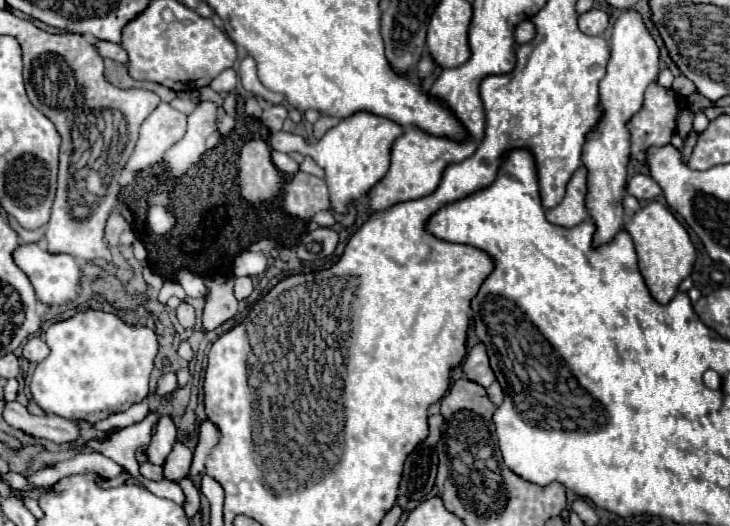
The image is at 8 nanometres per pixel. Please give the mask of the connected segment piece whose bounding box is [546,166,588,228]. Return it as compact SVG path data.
M580 166L568 186L566 186L566 196L564 200L546 210L546 220L554 226L562 226L562 228L574 228L576 222L582 224L588 220L588 212L584 208L584 196L586 196L586 168Z

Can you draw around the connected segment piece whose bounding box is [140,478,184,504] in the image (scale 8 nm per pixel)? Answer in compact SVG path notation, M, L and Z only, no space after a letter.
M140 478L140 482L142 482L152 494L156 494L156 496L174 500L176 504L182 504L182 502L184 502L184 492L182 492L182 488L180 488L176 482L172 482L172 480L164 480L164 478L162 478L162 480L154 482L154 480Z

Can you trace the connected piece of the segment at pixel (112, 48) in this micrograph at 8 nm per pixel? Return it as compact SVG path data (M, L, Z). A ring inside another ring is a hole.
M96 40L96 50L98 50L98 54L102 56L102 58L112 58L112 60L116 60L116 62L126 62L128 60L128 54L126 54L126 50L120 46L120 44L116 44L116 42L106 42L106 40Z

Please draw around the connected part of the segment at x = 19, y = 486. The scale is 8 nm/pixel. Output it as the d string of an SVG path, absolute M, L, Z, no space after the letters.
M8 472L8 474L6 474L6 480L8 480L8 482L10 482L10 486L12 486L14 490L18 490L18 492L34 492L34 490L50 492L50 490L52 490L50 486L46 486L46 488L34 488L34 486L28 482L28 478L26 478L26 476L16 474L16 472Z

